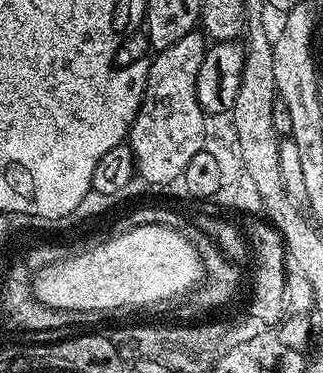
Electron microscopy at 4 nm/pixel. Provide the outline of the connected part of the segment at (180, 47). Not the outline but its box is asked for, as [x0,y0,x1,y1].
[128,30,208,183]

